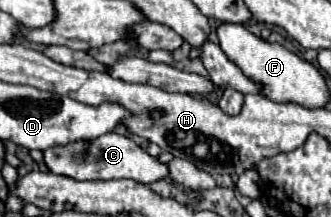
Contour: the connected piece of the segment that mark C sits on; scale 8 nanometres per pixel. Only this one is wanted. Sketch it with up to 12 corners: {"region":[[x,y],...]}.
{"region":[[106,133],[44,151],[56,175],[154,183],[168,167]]}

